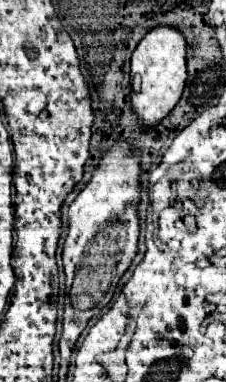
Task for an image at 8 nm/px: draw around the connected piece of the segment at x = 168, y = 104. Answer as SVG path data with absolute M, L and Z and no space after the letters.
M172 26L152 28L132 54L132 112L148 130L160 124L176 106L186 82L186 42Z

